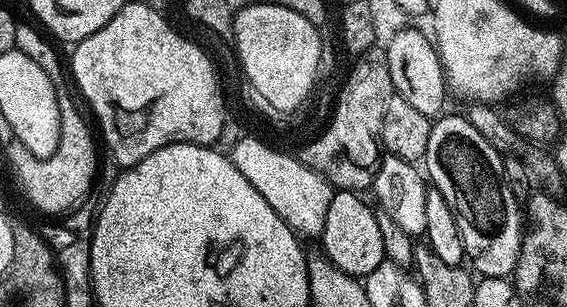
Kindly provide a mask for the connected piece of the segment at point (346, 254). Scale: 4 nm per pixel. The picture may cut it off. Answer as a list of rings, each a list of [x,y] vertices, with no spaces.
[[[337,190],[327,208],[327,220],[319,235],[320,249],[329,255],[331,261],[343,272],[353,278],[364,280],[368,274],[375,272],[379,264],[386,261],[383,248],[383,232],[379,232],[378,211],[364,202],[360,193],[351,190]]]

